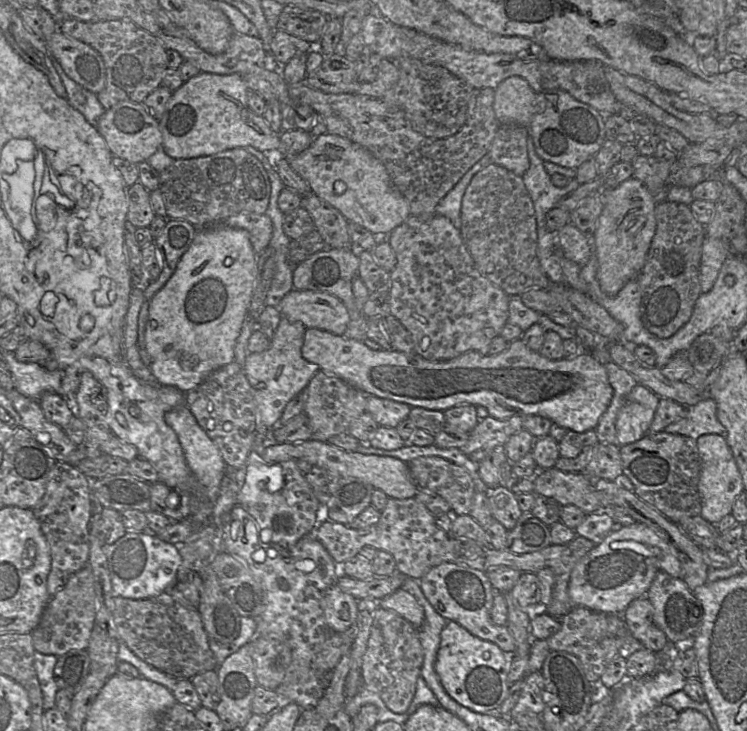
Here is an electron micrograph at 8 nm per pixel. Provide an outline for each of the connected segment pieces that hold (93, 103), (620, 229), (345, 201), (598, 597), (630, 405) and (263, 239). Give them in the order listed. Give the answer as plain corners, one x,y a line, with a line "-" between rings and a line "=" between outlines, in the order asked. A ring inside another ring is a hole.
51,54
51,61
57,70
67,92
67,100
76,108
87,121
97,127
99,118
106,111
98,100
98,94
87,91
72,80
63,70
58,60
=
631,177
615,189
602,189
602,212
593,234
598,261
597,280
600,289
609,297
616,296
632,279
637,279
643,269
656,232
655,202
646,186
=
329,133
314,137
309,148
296,156
286,156
291,168
309,184
320,199
338,209
348,222
354,222
375,236
387,236
410,215
404,196
392,183
385,166
373,154
357,143
=
643,523
616,527
573,567
568,594
574,606
612,614
622,614
635,599
647,595
658,571
682,578
676,551
=
637,384
620,409
616,420
619,446
641,440
650,430
660,398
643,385
=
240,212
226,218
223,225
248,231
252,247
257,256
269,246
273,233
273,224
266,214

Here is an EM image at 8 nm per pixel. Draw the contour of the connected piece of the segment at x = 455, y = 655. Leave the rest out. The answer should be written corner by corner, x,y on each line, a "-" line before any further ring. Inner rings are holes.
448,621
441,631
434,668
446,693
459,705
476,713
497,713
496,709
503,702
510,688
507,681
510,655
504,653
494,643
472,635
454,621

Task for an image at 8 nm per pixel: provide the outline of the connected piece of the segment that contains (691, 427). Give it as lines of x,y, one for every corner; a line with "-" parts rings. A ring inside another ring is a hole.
706,399
689,407
686,417
667,426
664,432
695,440
706,434
717,434
724,439
728,436
728,431
717,418
717,404
713,399

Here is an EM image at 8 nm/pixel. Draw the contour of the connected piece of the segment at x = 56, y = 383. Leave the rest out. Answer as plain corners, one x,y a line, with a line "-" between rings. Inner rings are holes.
4,353
4,362
12,374
14,388
22,395
38,401
48,392
62,395
62,370
48,370
40,364
20,362
14,353

